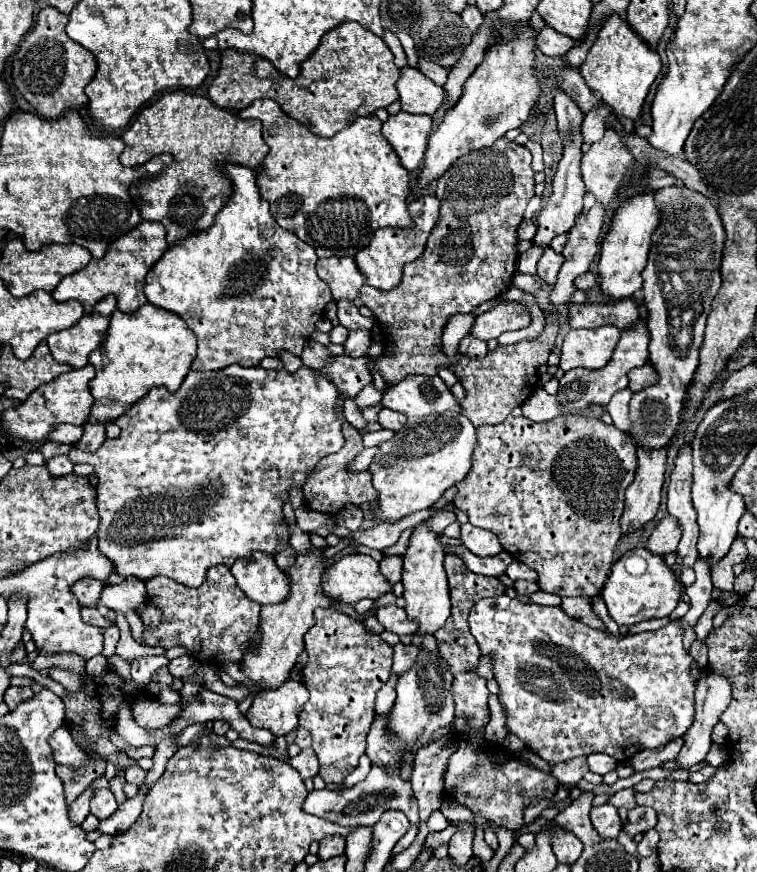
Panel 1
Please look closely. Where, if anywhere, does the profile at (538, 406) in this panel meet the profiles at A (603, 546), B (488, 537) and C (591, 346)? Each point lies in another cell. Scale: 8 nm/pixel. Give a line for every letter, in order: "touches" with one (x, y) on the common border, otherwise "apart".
A: touches (541, 421)
B: apart
C: apart

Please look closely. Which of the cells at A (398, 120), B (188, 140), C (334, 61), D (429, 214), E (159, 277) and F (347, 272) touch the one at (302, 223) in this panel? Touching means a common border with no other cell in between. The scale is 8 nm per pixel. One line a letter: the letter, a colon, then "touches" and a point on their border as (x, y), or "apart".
A: touches (393, 148)
B: touches (261, 134)
C: touches (299, 120)
D: touches (390, 227)
E: touches (276, 220)
F: touches (337, 256)

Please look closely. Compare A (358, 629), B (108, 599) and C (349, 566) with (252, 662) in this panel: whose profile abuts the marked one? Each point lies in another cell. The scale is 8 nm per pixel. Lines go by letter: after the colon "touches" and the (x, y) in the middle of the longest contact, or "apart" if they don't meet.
A: touches (312, 624)
B: apart
C: touches (322, 588)

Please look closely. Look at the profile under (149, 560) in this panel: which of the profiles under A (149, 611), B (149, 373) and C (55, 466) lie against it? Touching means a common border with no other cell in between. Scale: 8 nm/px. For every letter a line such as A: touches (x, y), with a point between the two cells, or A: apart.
A: apart
B: touches (139, 399)
C: touches (69, 460)

